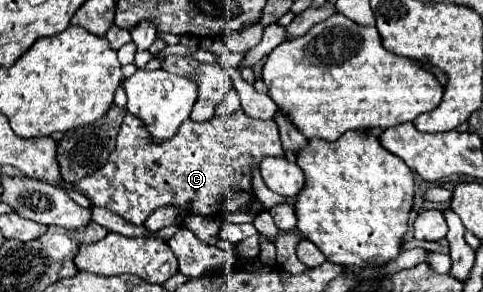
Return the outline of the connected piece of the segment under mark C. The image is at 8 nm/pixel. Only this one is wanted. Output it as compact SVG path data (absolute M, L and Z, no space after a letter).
M242 109L228 117L214 117L212 121L204 123L192 123L190 119L182 123L180 133L176 133L168 143L148 143L148 133L144 131L144 125L134 117L126 115L120 127L120 133L116 137L116 149L110 153L108 163L98 169L96 173L84 177L78 185L78 189L92 201L96 207L106 207L112 213L122 215L126 221L134 225L142 225L150 213L154 213L158 207L164 205L178 205L184 209L190 209L194 215L212 217L216 213L234 213L246 205L250 205L256 195L252 187L252 169L258 167L260 159L268 155L284 155L278 125L270 121L258 121L248 115L244 115Z

